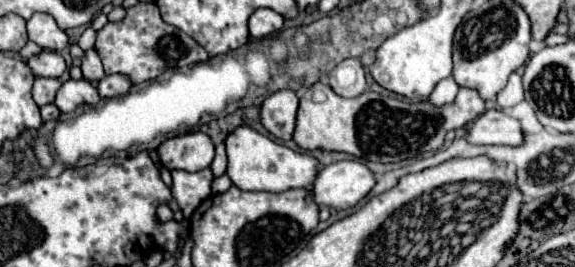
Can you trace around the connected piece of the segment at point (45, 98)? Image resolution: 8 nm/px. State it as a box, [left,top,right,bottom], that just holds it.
[33,77,61,107]

